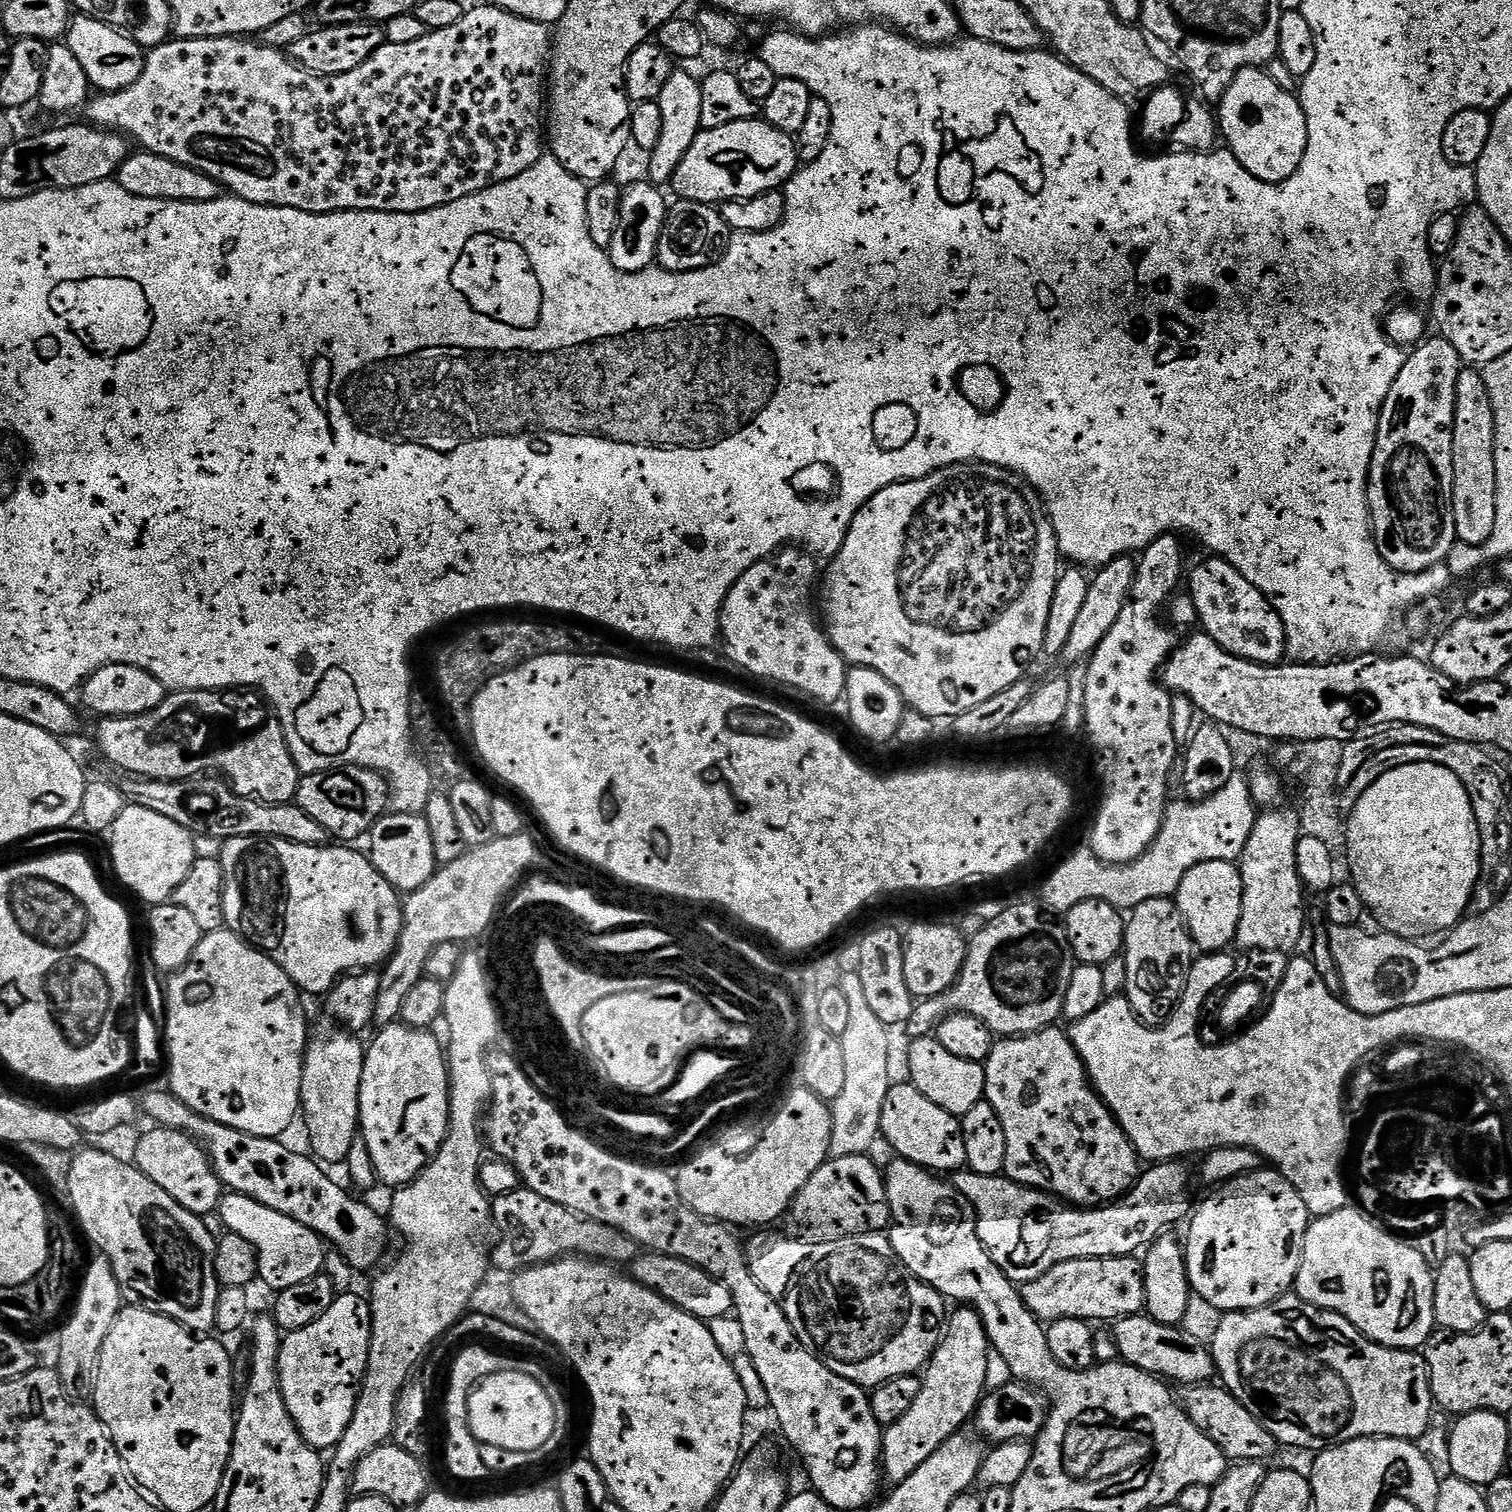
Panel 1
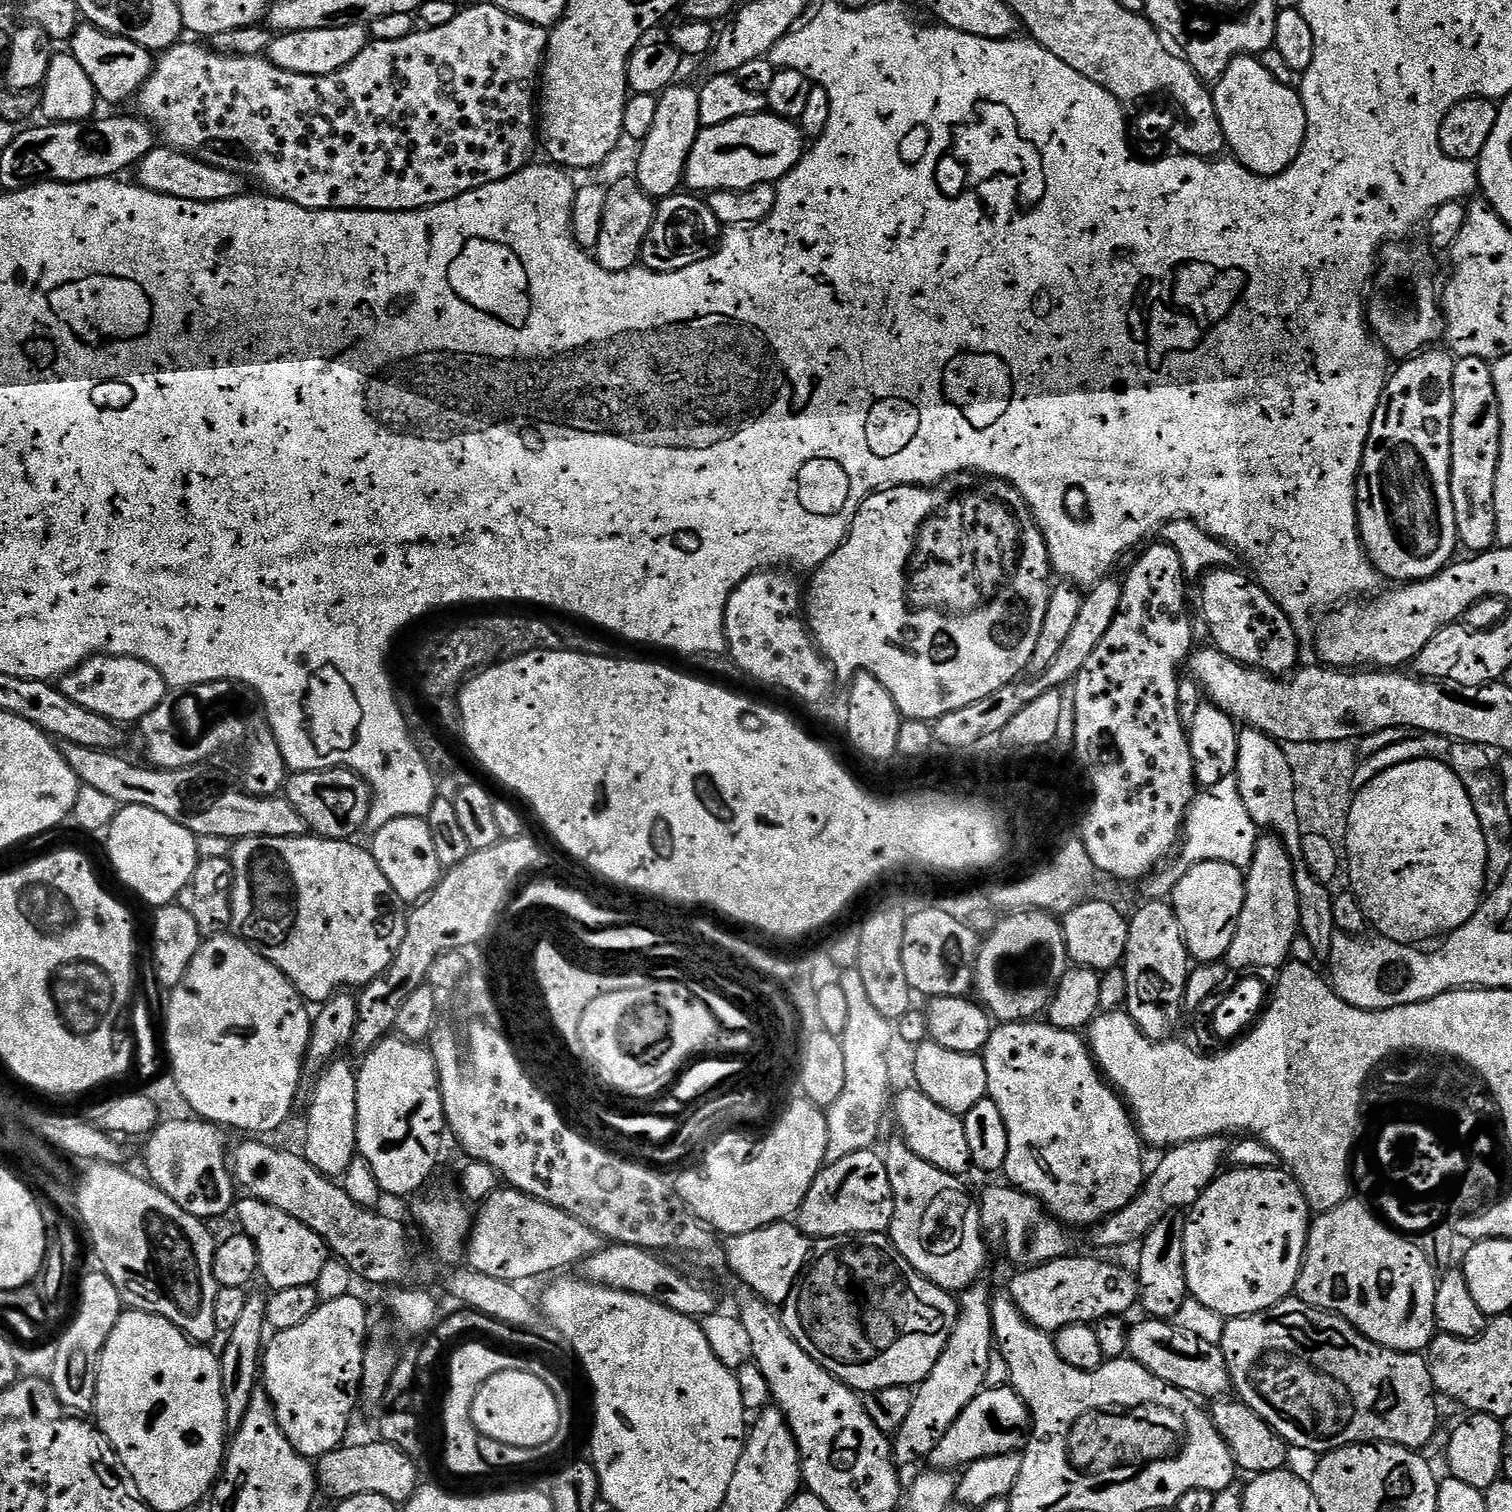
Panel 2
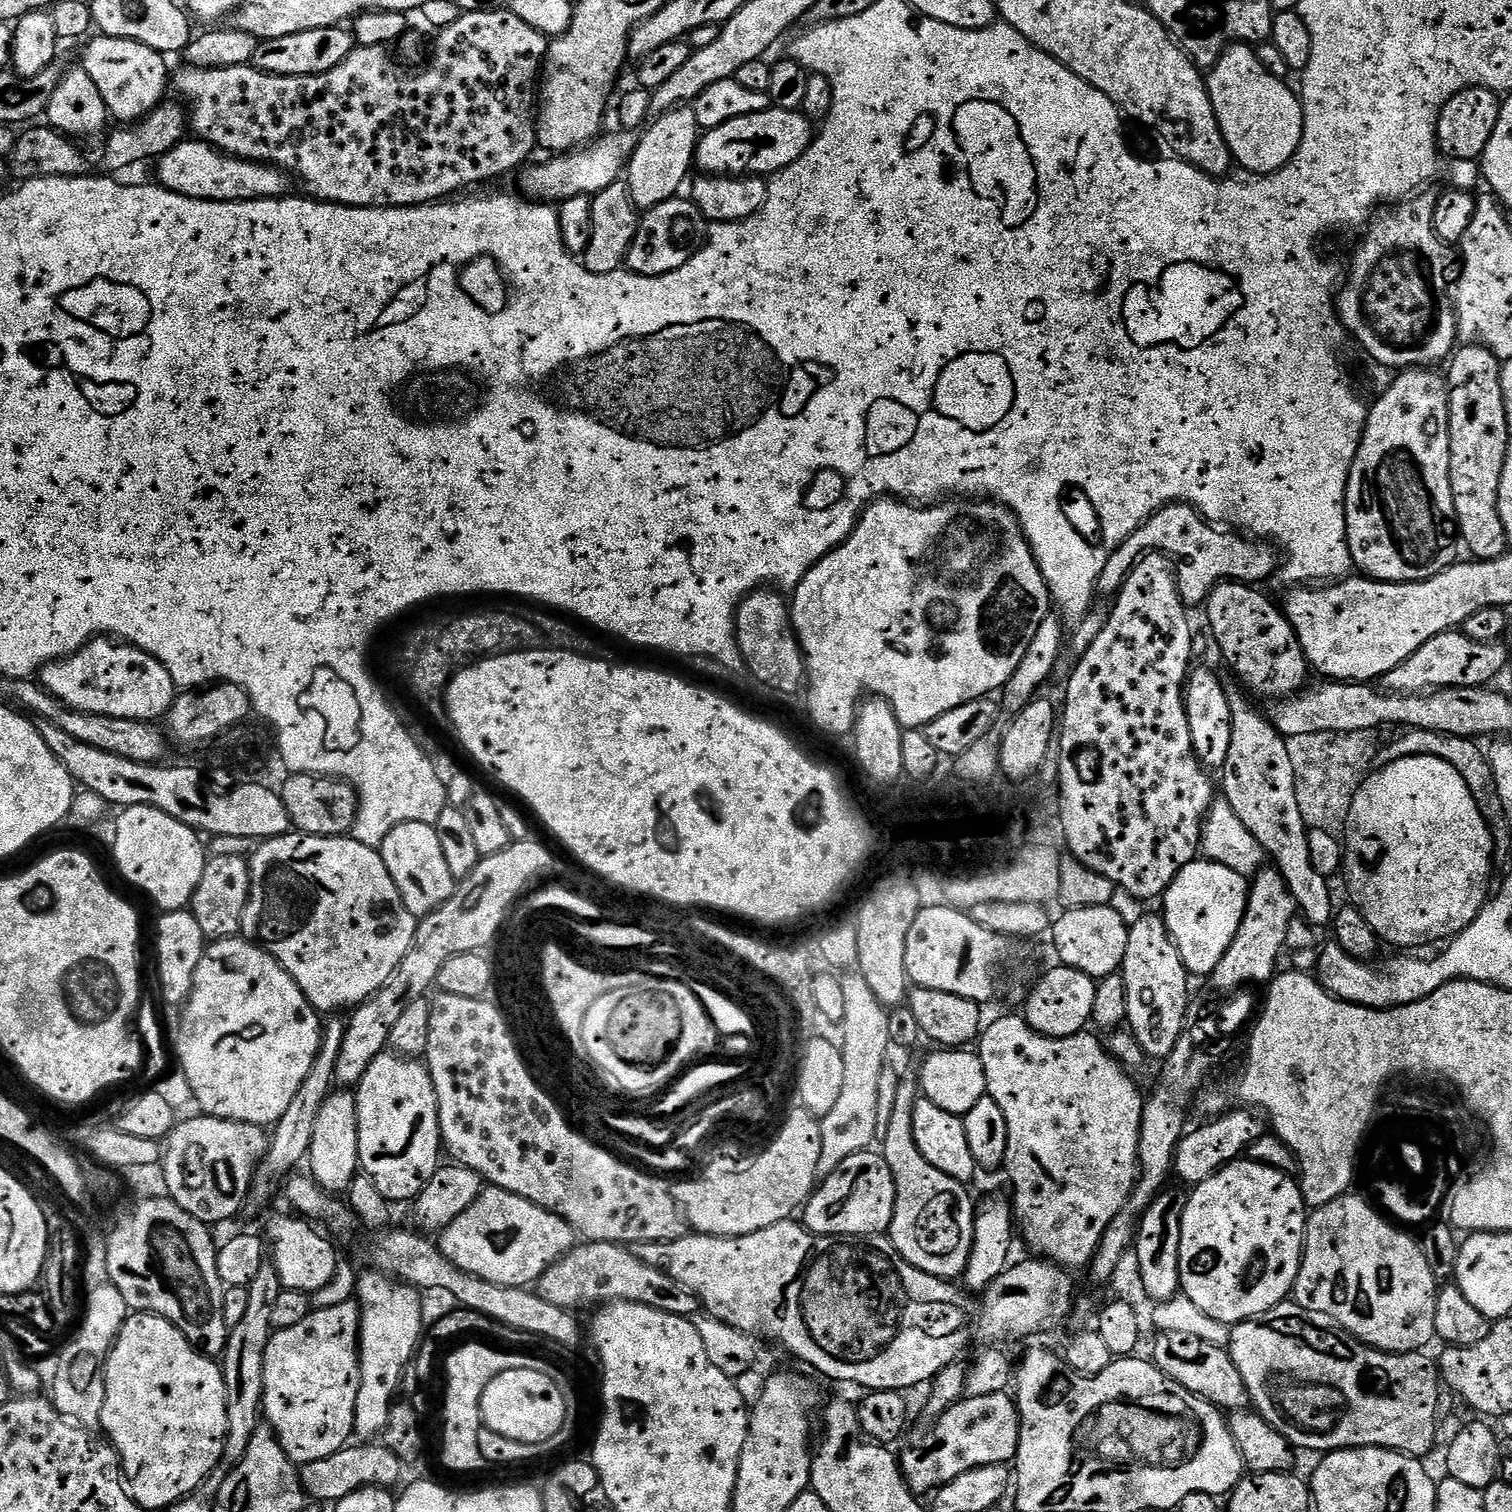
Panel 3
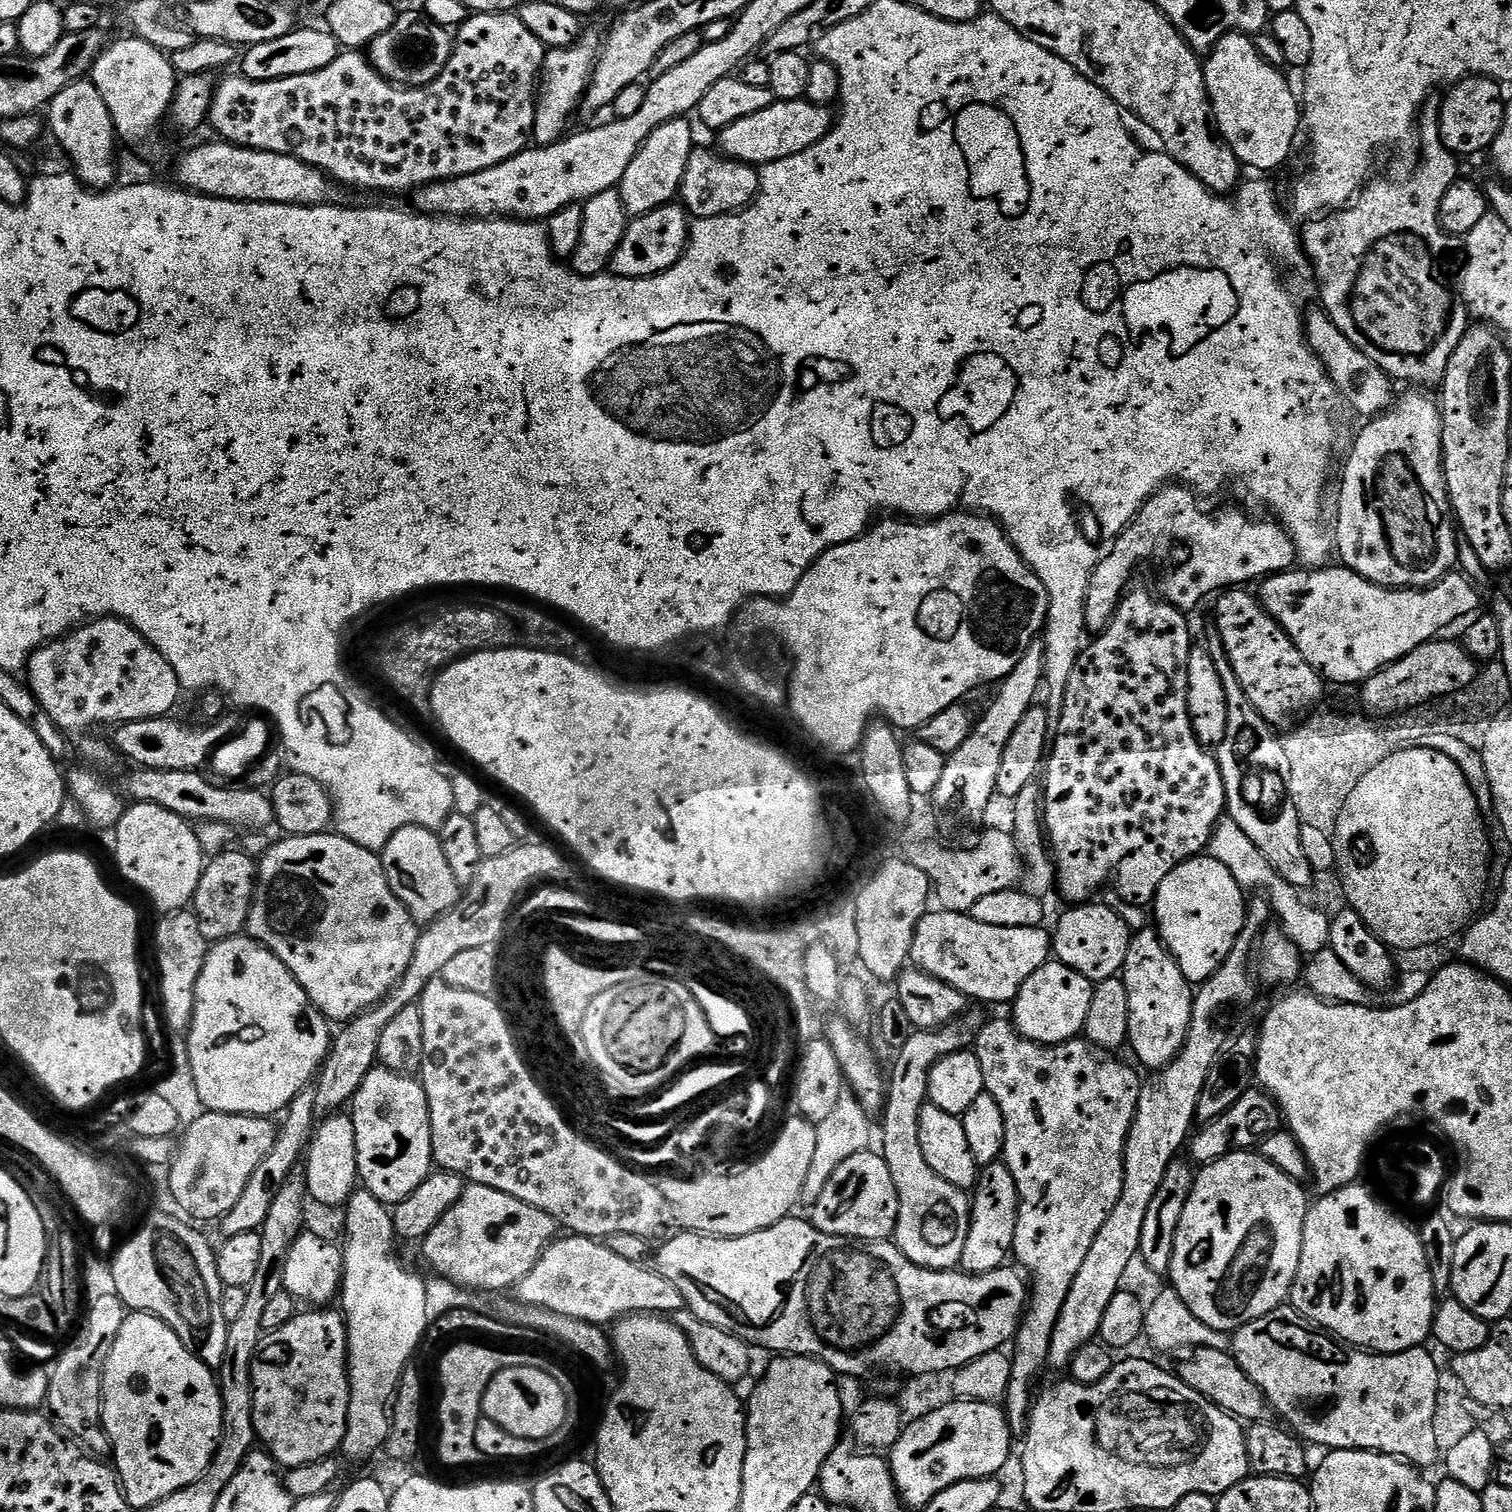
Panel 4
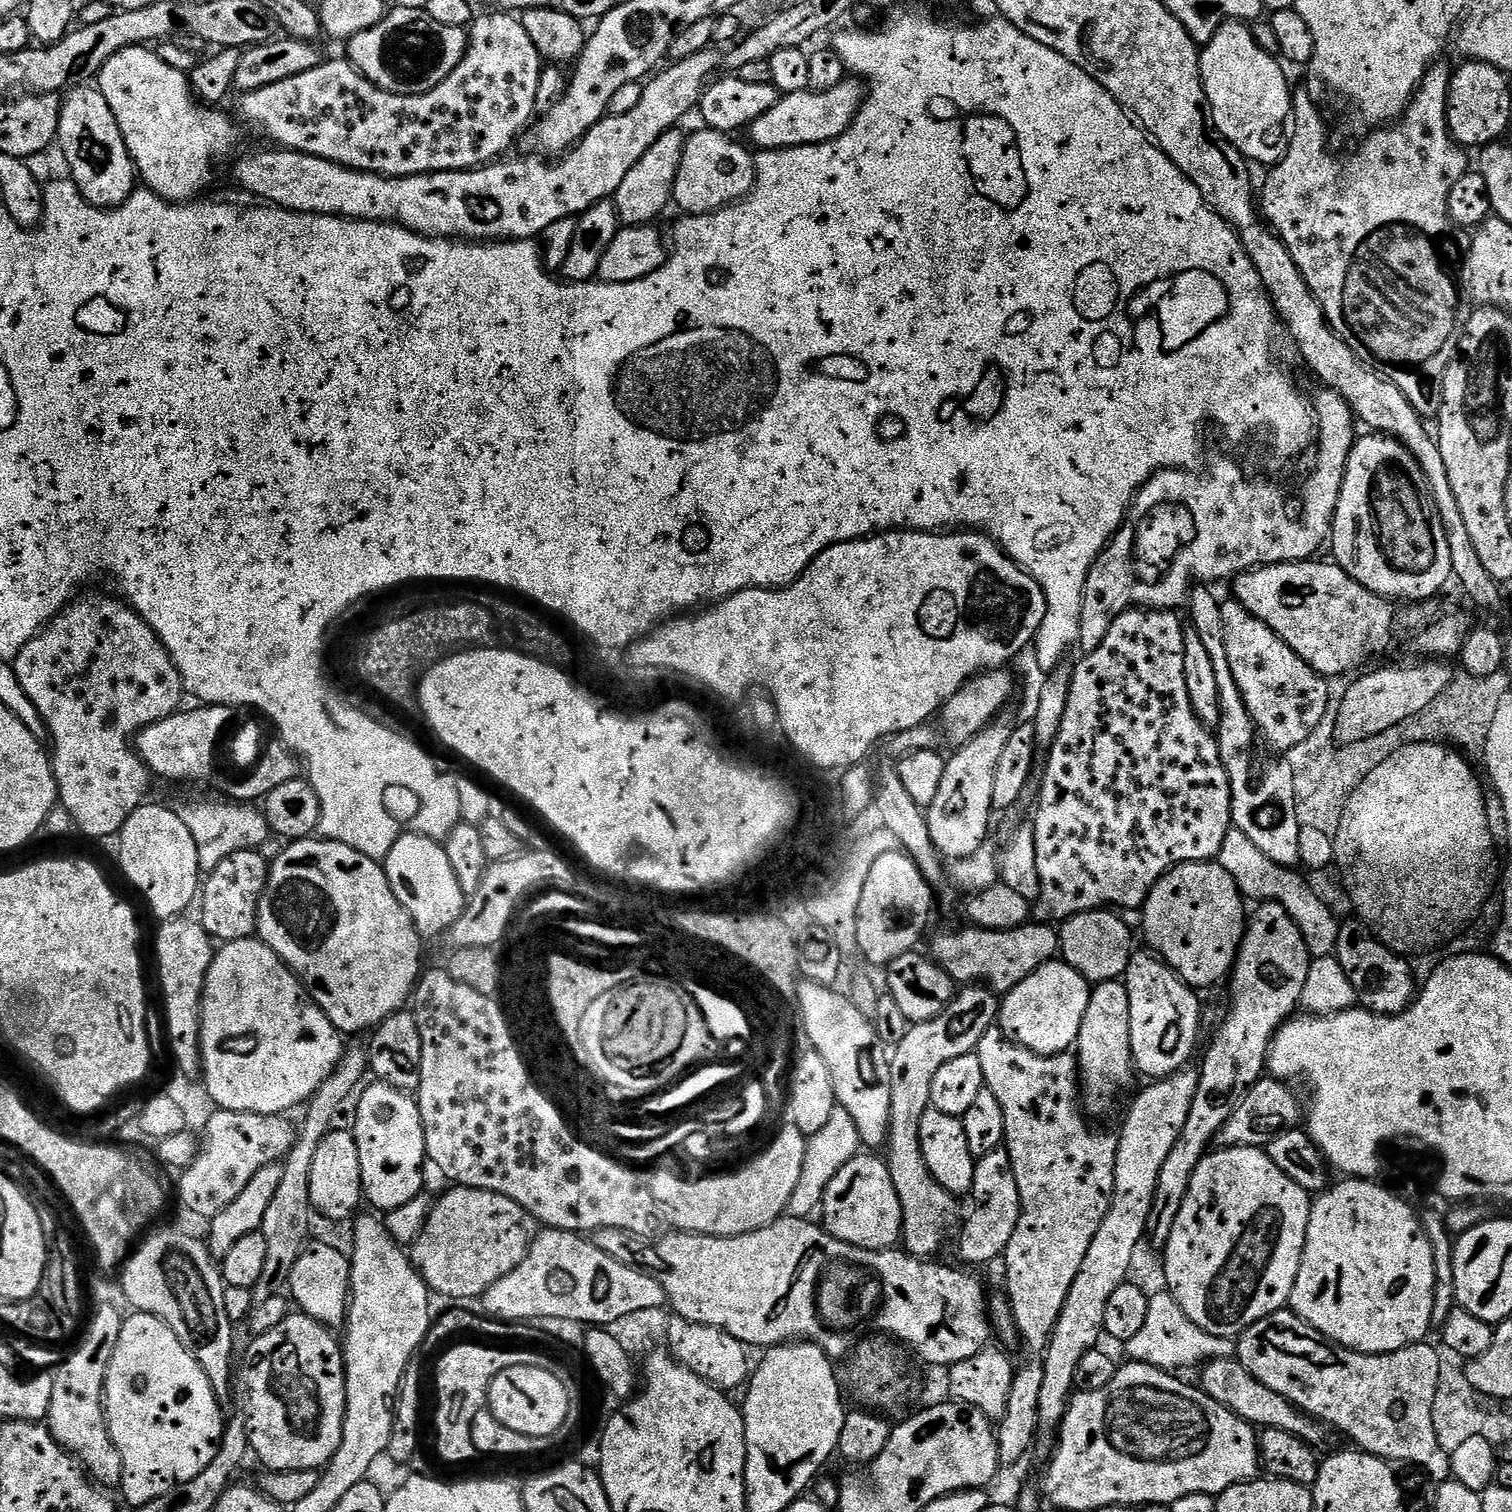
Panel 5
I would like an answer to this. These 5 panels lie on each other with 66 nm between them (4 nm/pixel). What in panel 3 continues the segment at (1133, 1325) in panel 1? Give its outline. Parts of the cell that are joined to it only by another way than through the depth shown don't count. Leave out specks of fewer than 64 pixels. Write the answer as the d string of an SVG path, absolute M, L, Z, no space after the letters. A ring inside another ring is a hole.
M1161 1331L1159 1335L1152 1344L1150 1359L1169 1378L1196 1396L1201 1396L1206 1402L1229 1413L1249 1407L1246 1382L1242 1382L1242 1374L1238 1374L1238 1366L1234 1366L1232 1355L1228 1353L1227 1348L1214 1346L1214 1342L1202 1342L1202 1338L1194 1338L1194 1334Z

